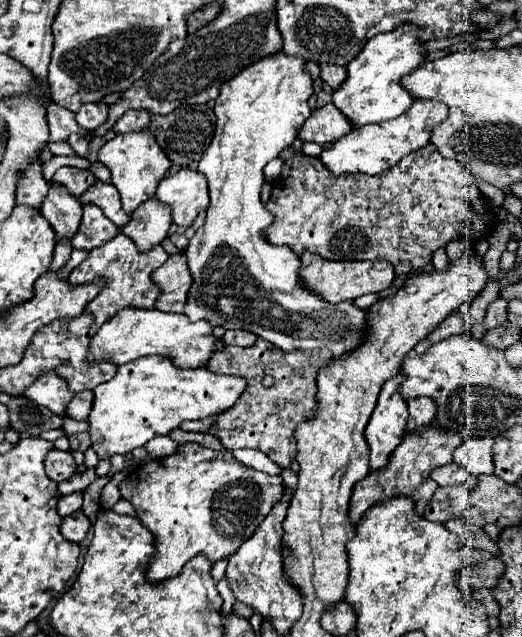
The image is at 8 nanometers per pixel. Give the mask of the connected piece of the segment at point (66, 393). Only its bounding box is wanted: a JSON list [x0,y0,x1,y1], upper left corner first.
[23,373,73,417]

